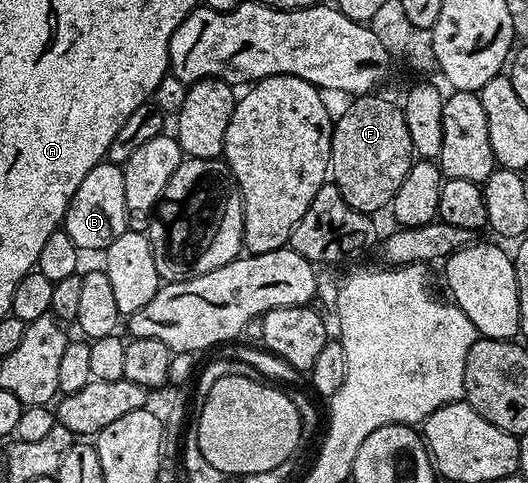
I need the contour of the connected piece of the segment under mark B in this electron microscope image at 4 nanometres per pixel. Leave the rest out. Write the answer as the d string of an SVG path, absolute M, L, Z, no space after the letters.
M102 162L96 164L79 182L79 190L71 198L65 211L63 231L69 235L75 246L86 252L100 253L109 248L119 234L123 234L130 227L131 214L127 210L127 198L123 191L123 167L119 164Z

